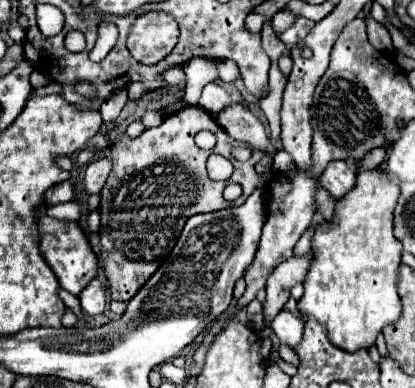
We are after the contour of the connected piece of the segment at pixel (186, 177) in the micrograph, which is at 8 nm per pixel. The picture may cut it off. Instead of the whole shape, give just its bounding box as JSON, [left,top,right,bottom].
[96,105,272,301]

